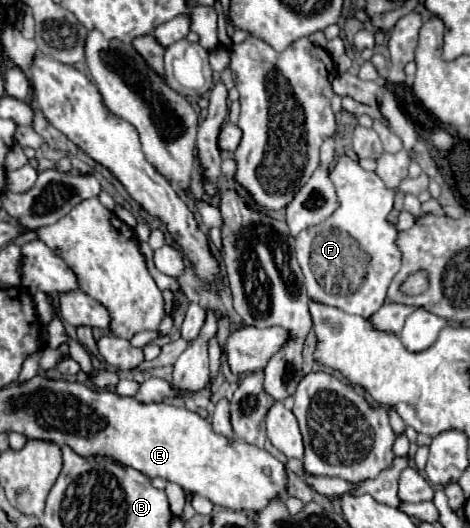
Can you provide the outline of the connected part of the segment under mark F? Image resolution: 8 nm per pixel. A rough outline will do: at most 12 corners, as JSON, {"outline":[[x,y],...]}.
{"outline":[[347,155],[295,237],[313,301],[369,317],[401,267],[395,189]]}

